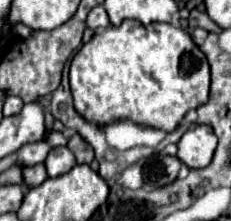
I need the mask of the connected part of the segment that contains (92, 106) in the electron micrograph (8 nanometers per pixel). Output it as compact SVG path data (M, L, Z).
M124 21L118 27L112 25L104 33L94 35L74 55L70 65L70 87L76 111L90 123L94 121L98 125L106 125L120 119L132 119L140 125L174 131L190 109L208 101L210 67L192 37L180 27L172 27L168 23L142 25L140 21Z

